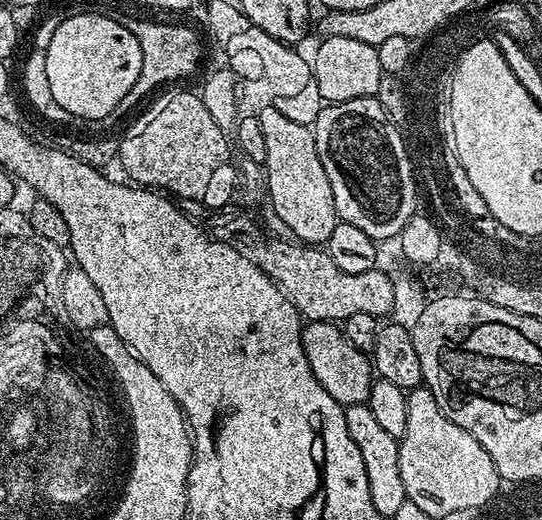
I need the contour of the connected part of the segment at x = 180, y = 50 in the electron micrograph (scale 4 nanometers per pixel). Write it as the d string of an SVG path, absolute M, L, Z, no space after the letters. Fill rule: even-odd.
M136 18L127 19L126 25L130 32L134 32L134 36L142 48L142 72L138 76L138 80L134 80L134 88L130 88L130 92L126 92L126 96L122 96L124 110L131 115L136 110L136 105L144 97L147 99L153 92L159 91L169 84L179 83L176 82L179 78L194 73L196 65L200 62L200 46L196 43L196 38L188 26L175 26L172 22L139 22Z

